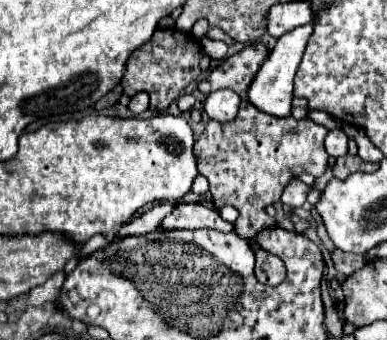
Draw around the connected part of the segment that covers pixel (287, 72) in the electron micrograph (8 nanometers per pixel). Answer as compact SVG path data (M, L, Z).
M312 23L308 25L302 25L302 27L296 27L294 31L282 35L274 49L270 51L270 55L266 57L266 61L262 63L258 75L254 77L254 83L250 85L250 91L248 91L248 101L254 103L254 107L258 107L260 111L266 111L268 115L278 115L278 117L284 117L284 115L290 115L290 101L292 101L292 79L294 79L294 73L298 69L298 63L302 59L302 53L306 49L306 43L308 43L308 37L312 33Z

